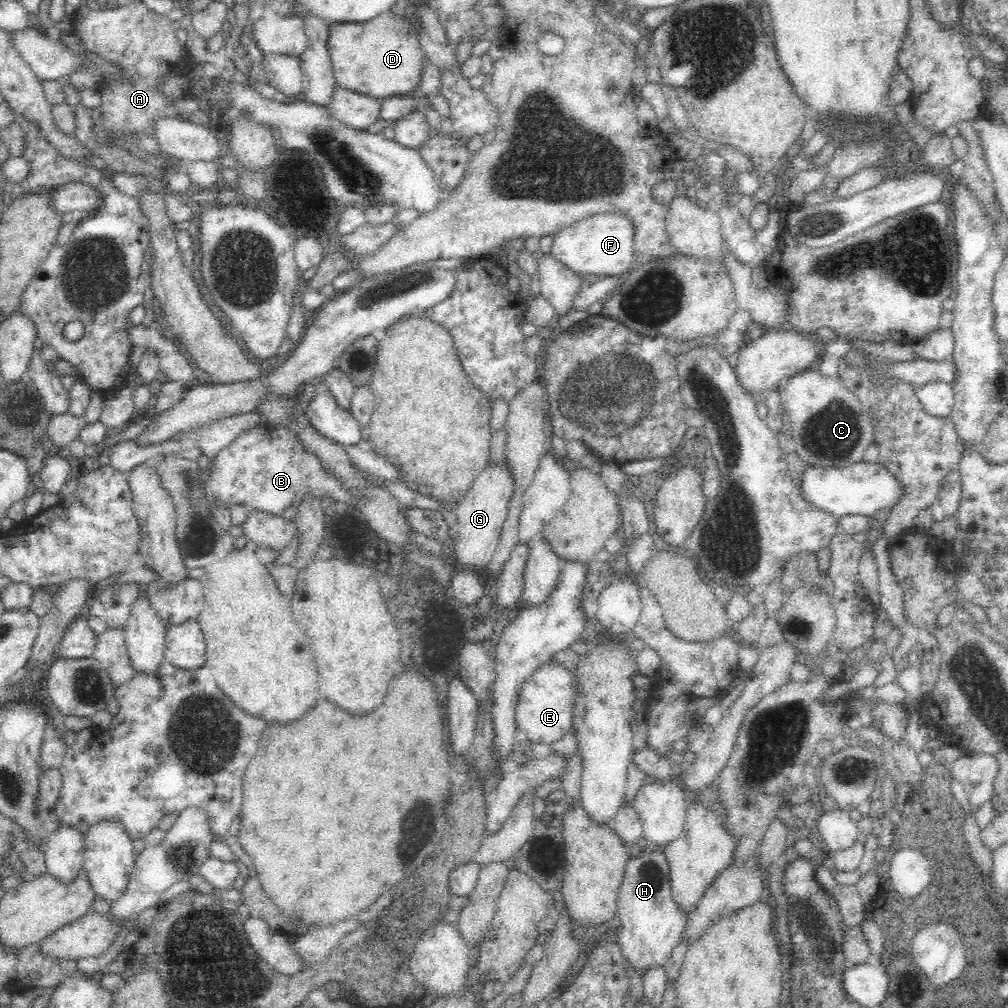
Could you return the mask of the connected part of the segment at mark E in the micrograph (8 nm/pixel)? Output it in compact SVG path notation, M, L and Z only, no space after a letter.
M554 658L538 665L517 693L515 720L517 727L527 735L528 743L552 743L570 732L570 708L573 706L573 676Z

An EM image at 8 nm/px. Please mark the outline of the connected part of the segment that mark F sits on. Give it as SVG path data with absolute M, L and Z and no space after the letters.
M628 210L598 212L564 228L555 236L551 252L577 274L592 274L601 278L616 278L632 269L635 254L636 222Z

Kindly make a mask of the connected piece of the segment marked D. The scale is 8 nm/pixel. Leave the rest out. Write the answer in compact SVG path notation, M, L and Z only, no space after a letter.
M393 9L364 22L330 23L329 45L336 82L377 99L392 95L411 95L412 90L420 86L420 78L428 62L427 52L419 41L419 28L419 25L412 24L412 18L406 18L404 13Z

